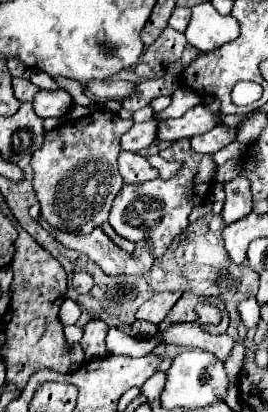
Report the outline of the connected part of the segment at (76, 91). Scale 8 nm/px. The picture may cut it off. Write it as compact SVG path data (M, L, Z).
M54 76L54 80L56 80L56 84L65 89L72 96L75 104L85 107L97 105L100 108L104 108L105 104L103 102L94 102L84 94L84 89L78 81L70 78L62 78L62 76Z

